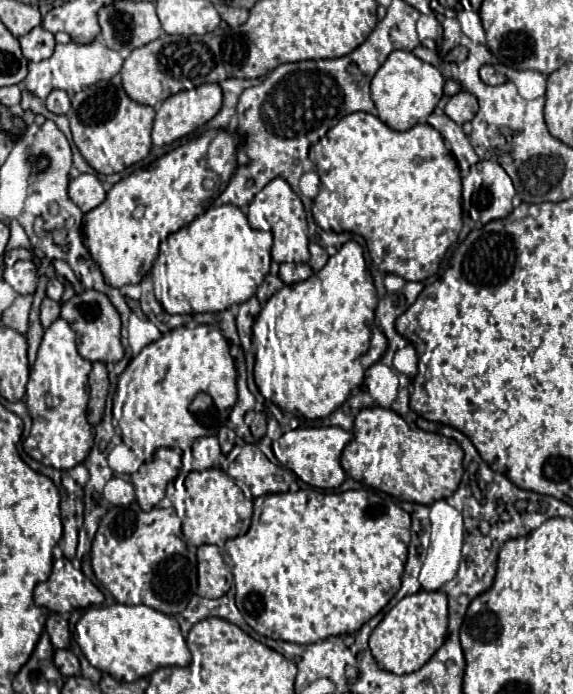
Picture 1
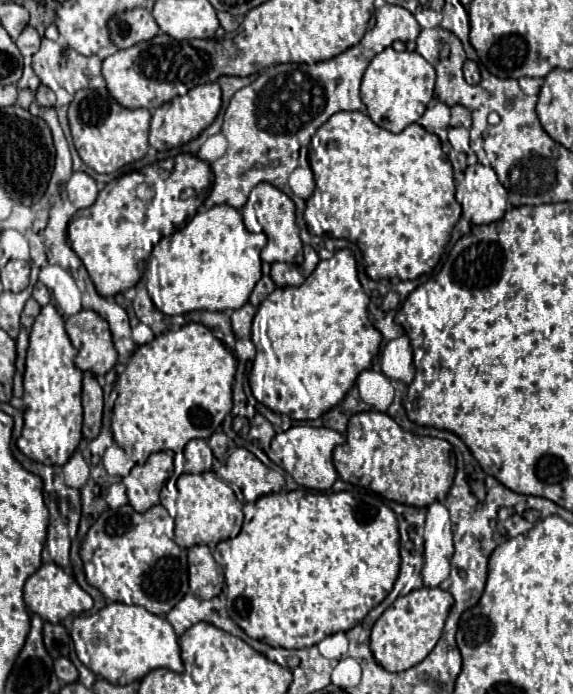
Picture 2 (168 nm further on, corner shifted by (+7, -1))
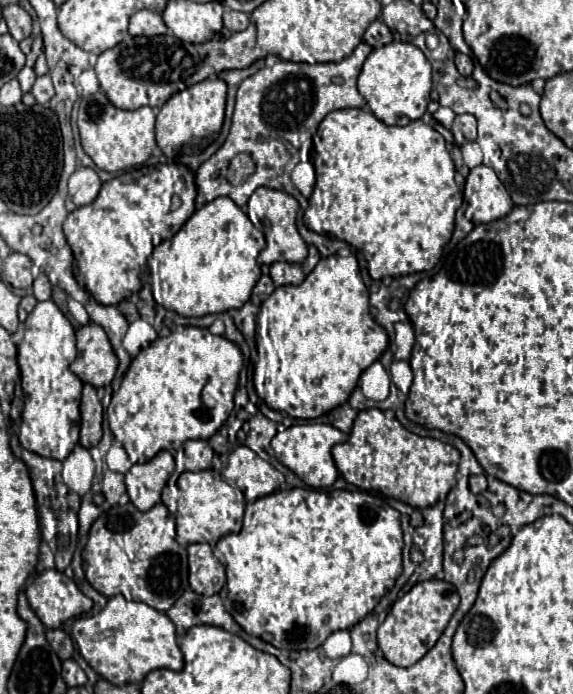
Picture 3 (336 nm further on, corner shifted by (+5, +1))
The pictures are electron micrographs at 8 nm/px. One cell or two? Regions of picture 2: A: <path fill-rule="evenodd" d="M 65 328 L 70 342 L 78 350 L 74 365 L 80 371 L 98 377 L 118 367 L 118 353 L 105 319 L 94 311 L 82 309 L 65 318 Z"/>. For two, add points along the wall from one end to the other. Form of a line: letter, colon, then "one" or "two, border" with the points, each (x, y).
A: one

